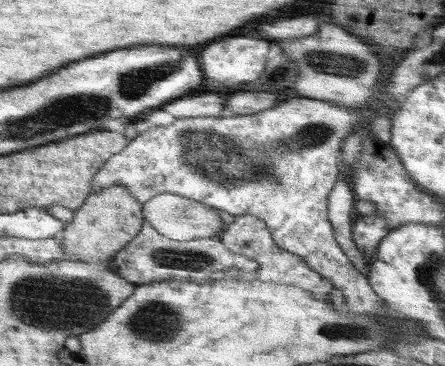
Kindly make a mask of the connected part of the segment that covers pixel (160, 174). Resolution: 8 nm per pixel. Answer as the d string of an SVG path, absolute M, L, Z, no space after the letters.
M308 97L280 99L272 108L245 115L220 117L184 117L175 119L168 126L156 126L139 134L118 155L108 159L104 166L93 175L88 195L118 184L140 205L155 199L156 195L174 194L196 200L214 209L234 216L253 215L266 222L271 229L273 240L279 248L296 253L314 271L328 277L333 288L342 291L343 303L353 314L369 314L381 318L385 312L384 301L380 298L367 277L360 274L354 263L344 254L333 236L333 226L328 221L328 198L336 185L338 154L342 138L354 133L354 128L368 116L362 108L348 108Z

